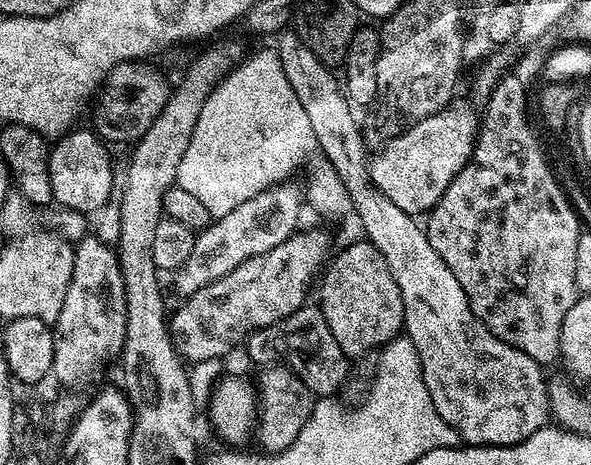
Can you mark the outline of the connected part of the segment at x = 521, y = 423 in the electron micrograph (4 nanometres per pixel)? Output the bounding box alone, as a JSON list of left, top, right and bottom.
[273,29,549,447]

